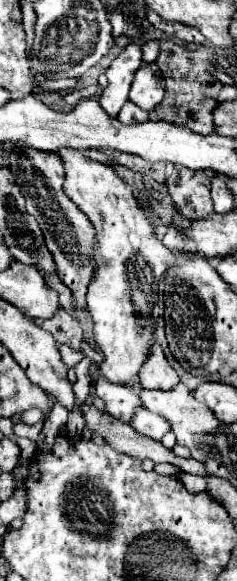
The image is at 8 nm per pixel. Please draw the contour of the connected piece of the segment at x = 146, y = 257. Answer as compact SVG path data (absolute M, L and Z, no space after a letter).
M58 150L58 156L62 158L66 168L66 180L64 180L66 196L88 216L90 224L96 230L96 242L94 242L96 270L94 270L94 278L88 284L86 302L94 320L94 342L104 354L100 372L112 382L126 384L136 380L138 366L142 366L146 350L150 350L150 342L154 342L154 330L160 316L158 284L162 280L162 274L166 272L166 266L170 266L174 257L182 262L182 260L188 260L190 254L174 255L154 236L154 228L144 216L144 210L140 208L140 204L136 202L132 188L124 184L110 166L86 158L80 150Z

